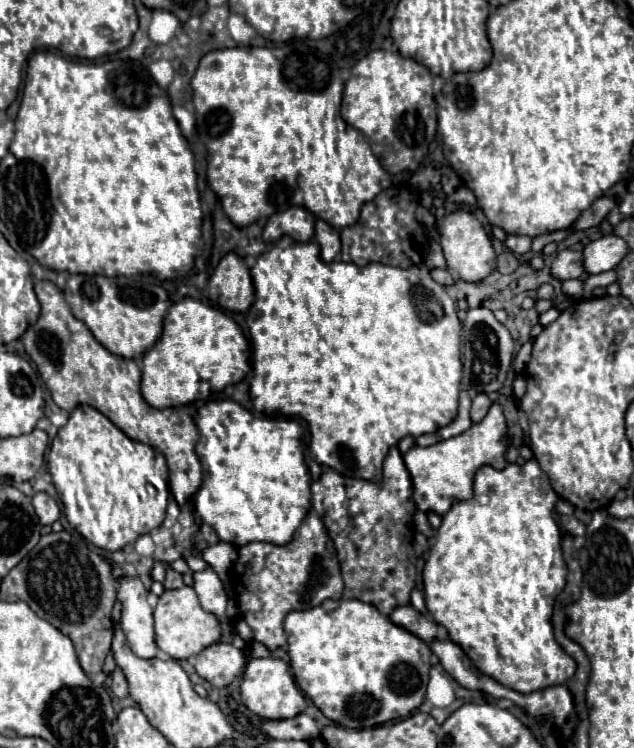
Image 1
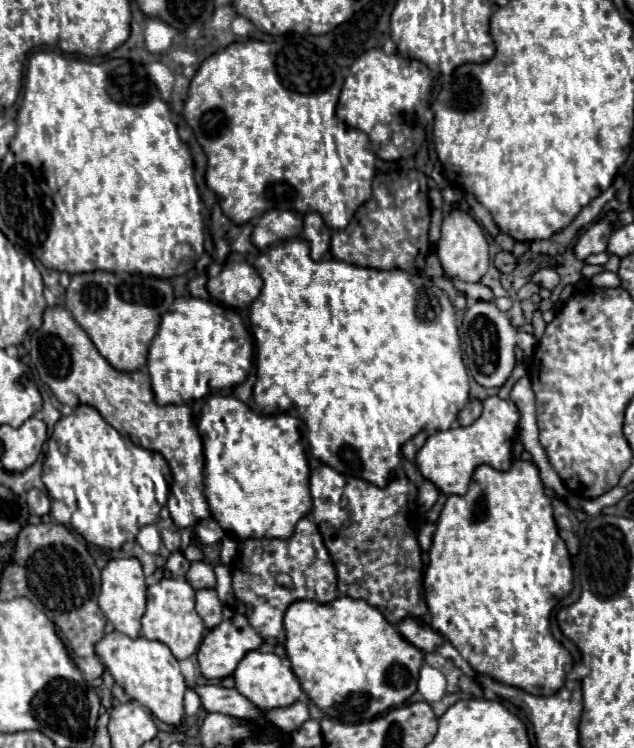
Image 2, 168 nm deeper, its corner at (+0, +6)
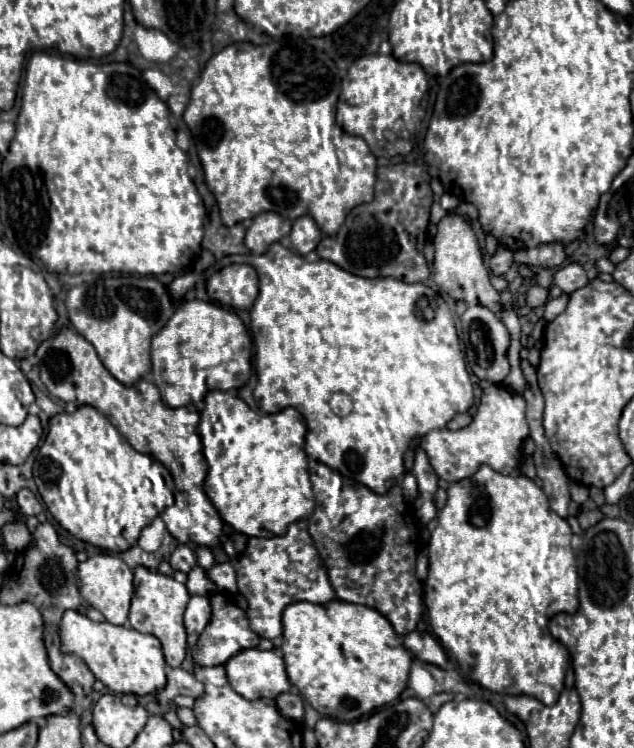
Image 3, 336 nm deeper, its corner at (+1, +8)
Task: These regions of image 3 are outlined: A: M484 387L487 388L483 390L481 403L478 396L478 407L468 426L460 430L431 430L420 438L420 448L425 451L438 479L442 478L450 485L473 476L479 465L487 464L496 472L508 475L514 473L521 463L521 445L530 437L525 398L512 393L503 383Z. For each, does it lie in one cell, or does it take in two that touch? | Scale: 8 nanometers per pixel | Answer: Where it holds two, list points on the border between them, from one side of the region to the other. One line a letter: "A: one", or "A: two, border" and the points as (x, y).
A: one

